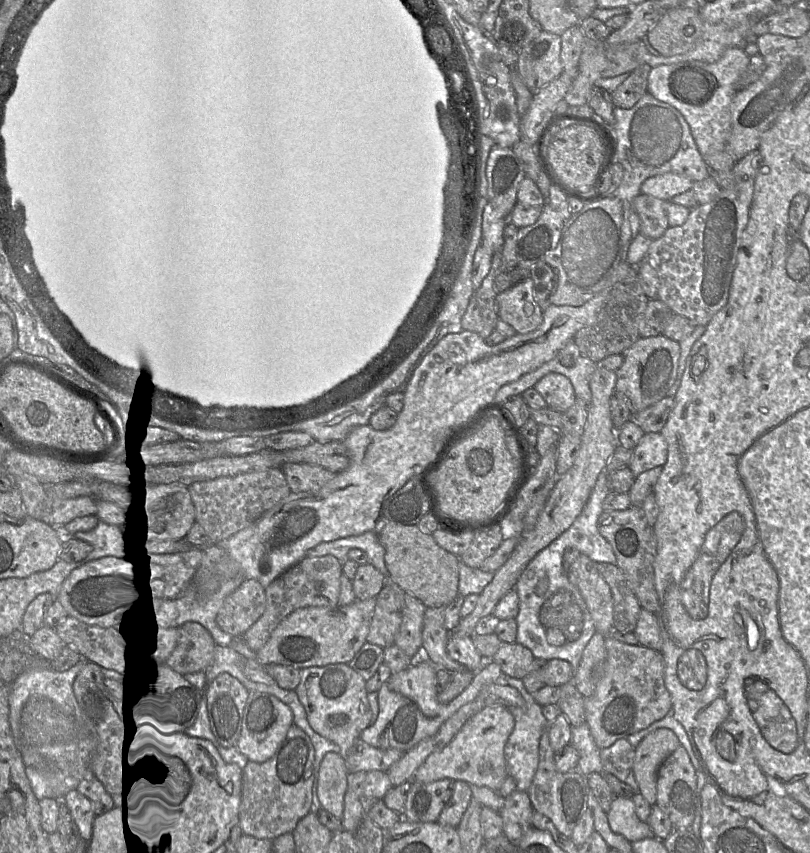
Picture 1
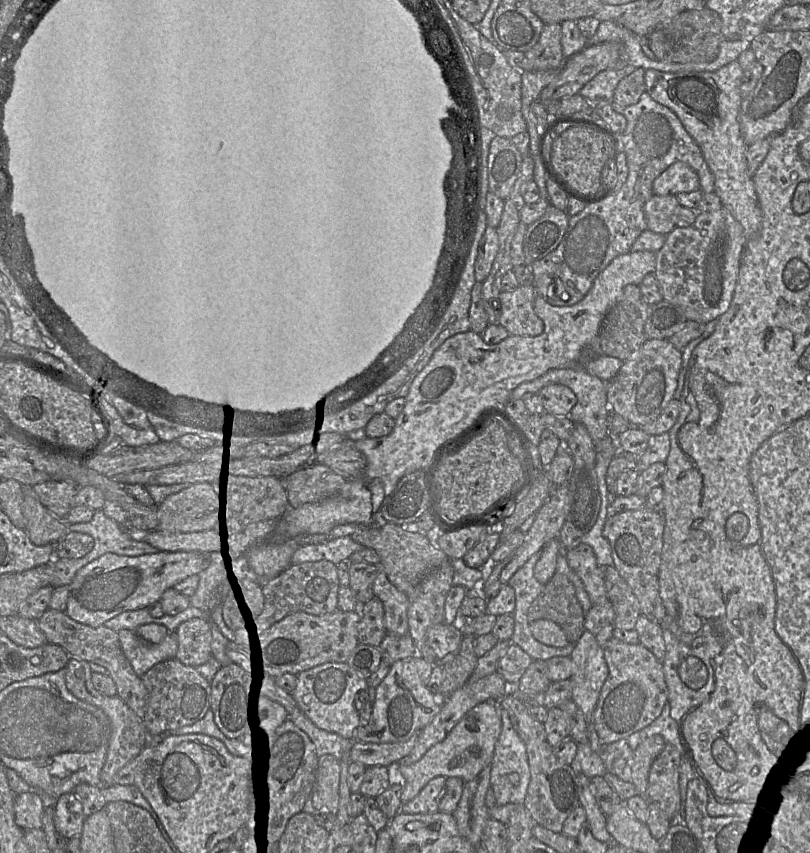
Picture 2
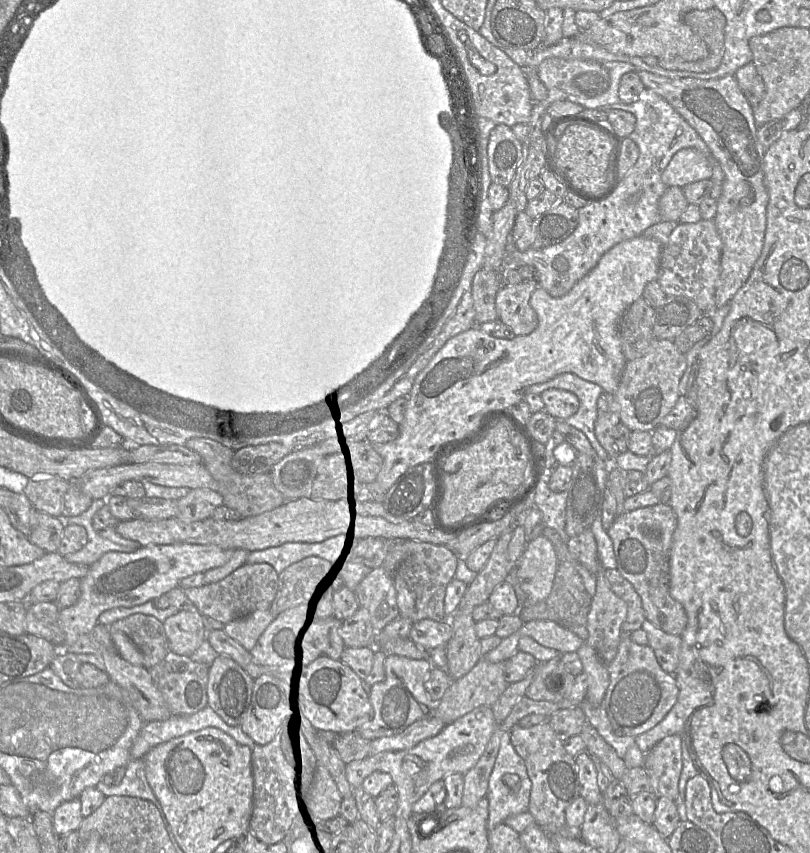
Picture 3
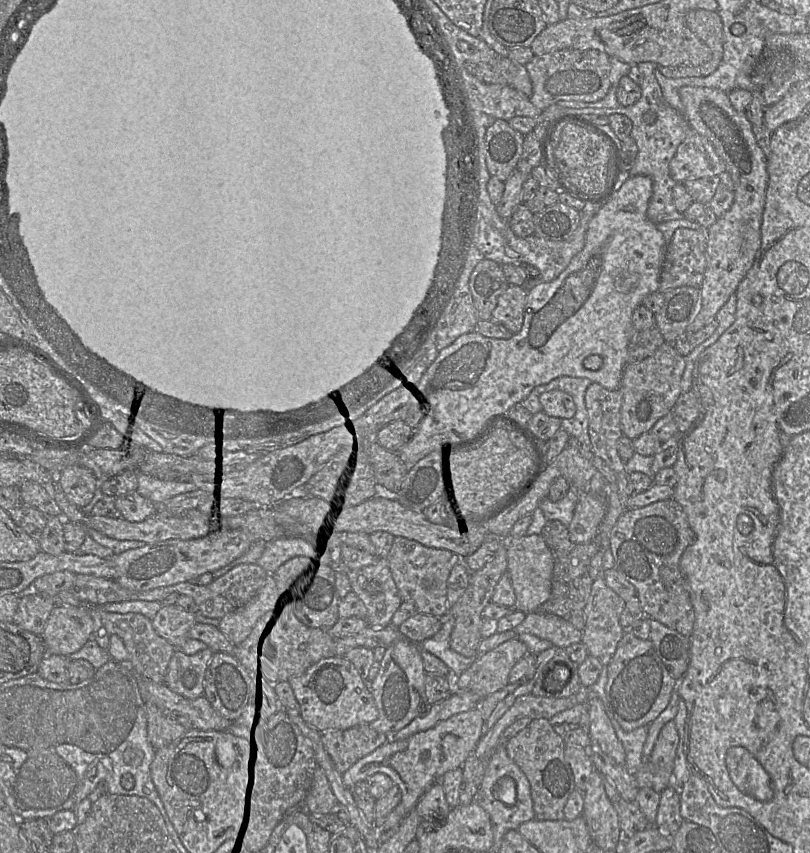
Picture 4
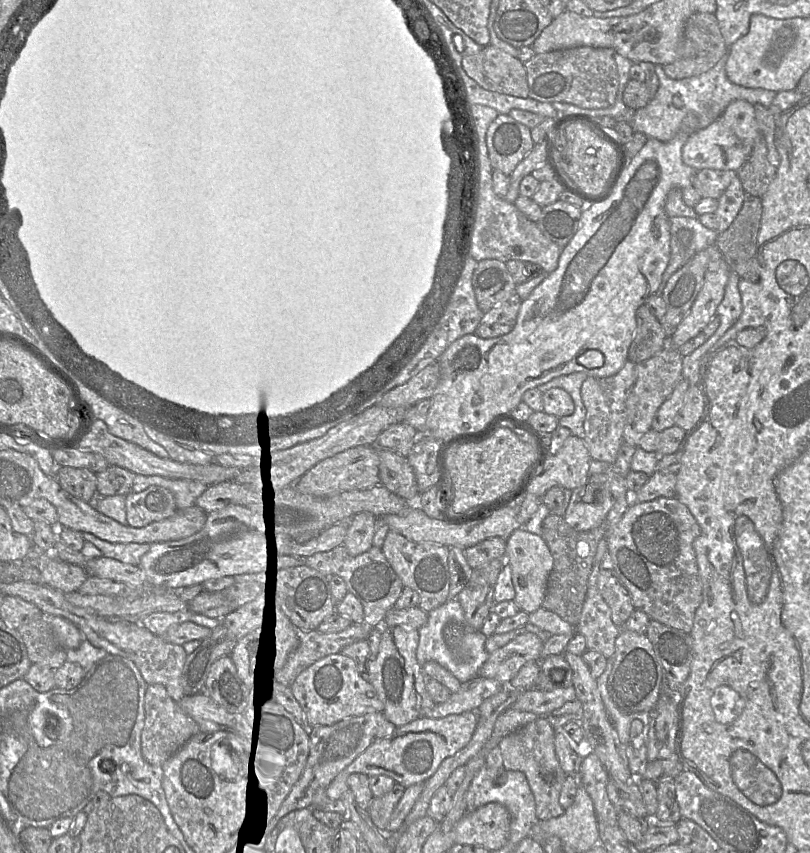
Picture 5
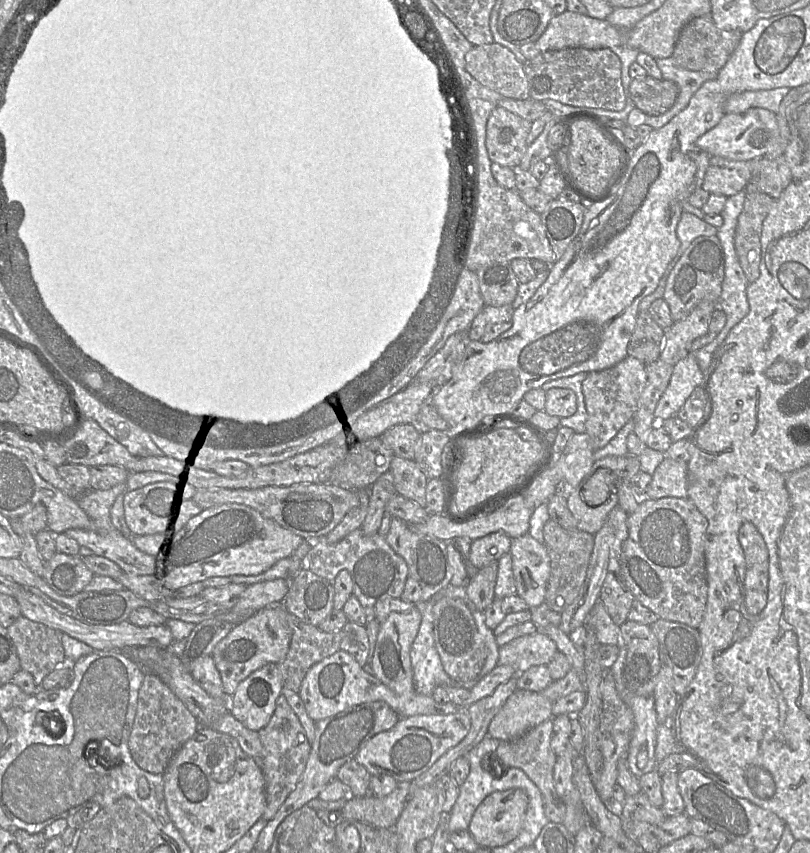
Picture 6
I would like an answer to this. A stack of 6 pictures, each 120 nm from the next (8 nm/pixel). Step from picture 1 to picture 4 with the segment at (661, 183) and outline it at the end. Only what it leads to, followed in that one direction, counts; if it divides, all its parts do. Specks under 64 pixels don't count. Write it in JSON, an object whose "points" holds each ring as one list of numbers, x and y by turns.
{"points":[[698,133,686,137,669,163,670,175,676,183,720,175,724,171,726,165,713,145]]}

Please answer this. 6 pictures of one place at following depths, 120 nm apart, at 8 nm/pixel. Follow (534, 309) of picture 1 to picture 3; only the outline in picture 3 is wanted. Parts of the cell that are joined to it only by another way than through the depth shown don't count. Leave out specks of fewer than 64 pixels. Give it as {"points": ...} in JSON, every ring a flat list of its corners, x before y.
{"points":[[522,281,516,285,503,285,497,293,496,307,498,320,511,328,515,336,529,335,538,326,538,316,530,306,530,298,534,290,538,287,538,282]]}

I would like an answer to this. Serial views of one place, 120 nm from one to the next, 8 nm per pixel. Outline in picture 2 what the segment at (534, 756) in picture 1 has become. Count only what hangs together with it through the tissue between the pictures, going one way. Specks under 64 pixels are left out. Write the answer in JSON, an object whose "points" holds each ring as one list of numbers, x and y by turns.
{"points":[[500,708,502,731,491,763,490,784,496,804,524,804,531,781,526,745,514,729,507,711]]}

